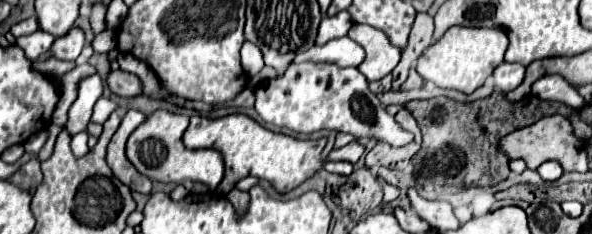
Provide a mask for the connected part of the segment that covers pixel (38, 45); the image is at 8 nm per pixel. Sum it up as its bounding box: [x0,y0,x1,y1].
[17,29,55,61]

